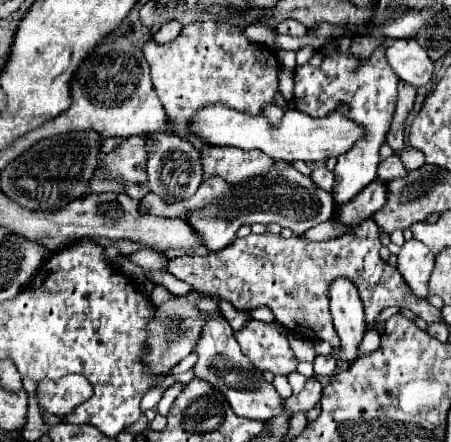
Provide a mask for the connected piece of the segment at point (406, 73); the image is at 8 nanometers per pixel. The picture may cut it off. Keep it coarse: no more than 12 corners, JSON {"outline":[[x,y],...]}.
{"outline":[[412,38],[386,48],[386,60],[400,80],[426,86],[432,60]]}

